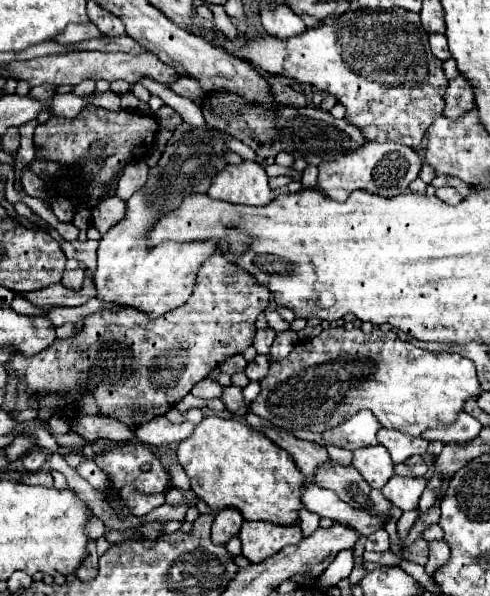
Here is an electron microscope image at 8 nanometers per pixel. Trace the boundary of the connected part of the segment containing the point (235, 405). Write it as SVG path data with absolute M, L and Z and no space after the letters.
M230 385L230 387L224 389L224 393L222 393L222 401L226 403L228 411L232 411L232 413L238 413L240 409L244 409L244 413L250 413L250 405L244 401L242 389L236 387L236 385Z

